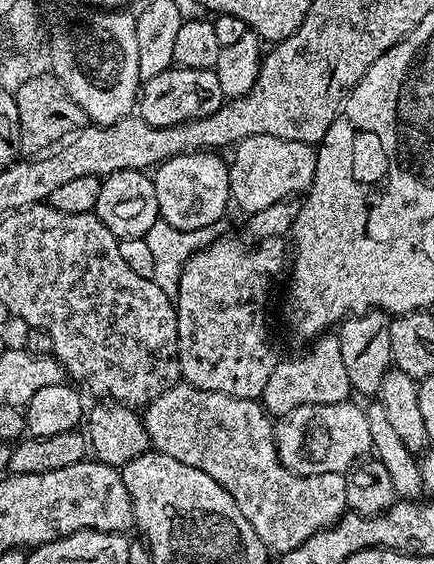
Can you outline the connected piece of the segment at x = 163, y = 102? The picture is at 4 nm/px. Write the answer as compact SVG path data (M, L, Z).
M172 65L164 73L141 84L136 104L137 118L152 127L175 127L193 119L203 119L216 113L224 105L224 96L214 69L188 69Z

